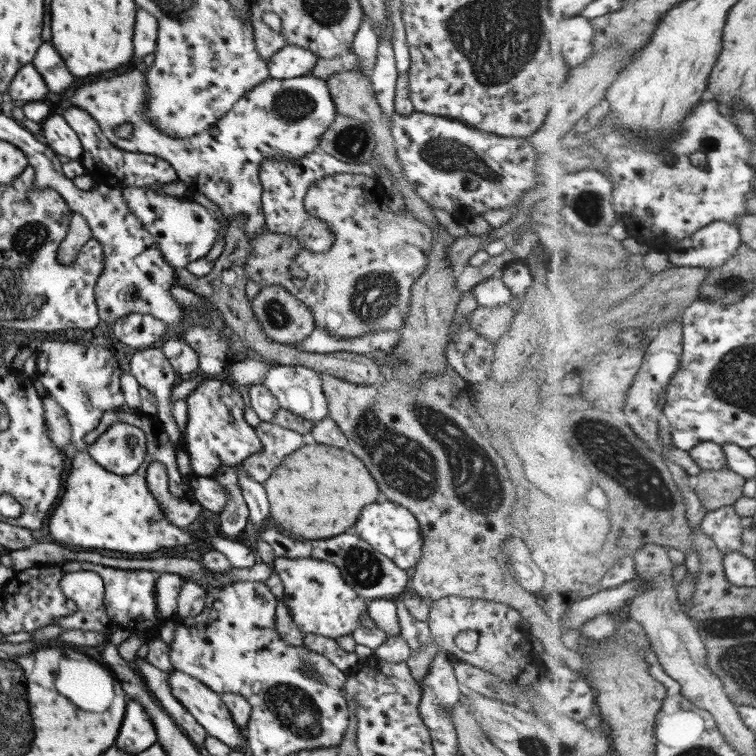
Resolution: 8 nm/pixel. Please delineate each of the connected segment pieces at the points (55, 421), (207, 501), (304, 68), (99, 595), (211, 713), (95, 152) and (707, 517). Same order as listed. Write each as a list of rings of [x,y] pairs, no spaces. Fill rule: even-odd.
[[[45,394],[41,398],[42,408],[44,410],[46,434],[55,447],[69,451],[69,456],[75,456],[77,454],[77,448],[71,445],[71,430],[69,430],[69,422],[65,412],[59,408],[59,404],[51,398],[51,396]]]
[[[212,476],[189,477],[194,499],[204,510],[219,515],[226,506],[228,496]]]
[[[287,44],[266,60],[267,77],[274,80],[311,75],[316,56],[311,52]]]
[[[78,571],[65,574],[59,581],[59,589],[65,597],[71,599],[76,604],[77,610],[65,616],[65,618],[57,618],[54,624],[64,630],[83,630],[84,632],[106,632],[111,627],[111,619],[105,613],[103,607],[103,584],[101,578],[90,571]]]
[[[173,668],[171,671],[167,671],[165,682],[167,682],[169,690],[171,690],[171,696],[175,697],[175,700],[191,714],[197,724],[200,724],[209,736],[217,738],[217,740],[227,745],[230,750],[247,751],[245,749],[247,744],[245,733],[239,730],[235,726],[235,722],[231,720],[231,714],[229,714],[225,704],[222,704],[220,695],[209,690],[207,686],[201,684],[197,679]]]
[[[69,106],[62,113],[67,126],[77,134],[80,140],[81,155],[77,162],[84,174],[91,177],[97,184],[111,188],[143,187],[153,182],[168,183],[177,179],[176,172],[165,160],[151,154],[127,153],[114,148],[107,135],[101,132],[95,119],[86,110]]]
[[[733,505],[706,512],[700,526],[716,541],[717,549],[723,554],[740,552],[743,548],[743,524]]]

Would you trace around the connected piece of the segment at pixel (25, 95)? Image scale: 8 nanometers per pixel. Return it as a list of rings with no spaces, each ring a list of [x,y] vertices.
[[[30,63],[17,70],[6,91],[11,102],[24,104],[43,99],[48,89],[38,73]]]

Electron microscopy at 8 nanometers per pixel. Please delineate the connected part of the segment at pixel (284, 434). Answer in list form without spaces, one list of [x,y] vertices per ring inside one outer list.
[[[272,420],[260,421],[254,430],[260,440],[260,449],[240,462],[241,468],[253,482],[263,482],[271,474],[271,470],[283,460],[283,456],[308,441],[307,437],[283,428]]]

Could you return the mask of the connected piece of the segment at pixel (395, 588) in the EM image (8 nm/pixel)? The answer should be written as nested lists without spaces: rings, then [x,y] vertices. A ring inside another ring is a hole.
[[[263,530],[259,534],[260,540],[264,541],[273,551],[274,557],[287,559],[313,558],[323,560],[334,565],[339,572],[340,578],[365,601],[371,599],[395,599],[403,596],[408,591],[409,571],[403,571],[390,562],[377,550],[368,546],[364,541],[349,534],[339,534],[325,540],[306,540],[296,536],[283,536],[279,530]]]

